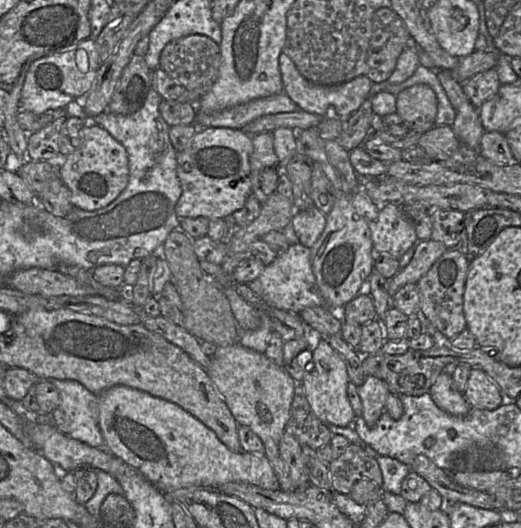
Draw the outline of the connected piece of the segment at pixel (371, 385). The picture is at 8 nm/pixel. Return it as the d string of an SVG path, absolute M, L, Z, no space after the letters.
M367 376L358 390L363 404L362 417L372 427L385 410L386 399L391 393L387 382L375 376Z

